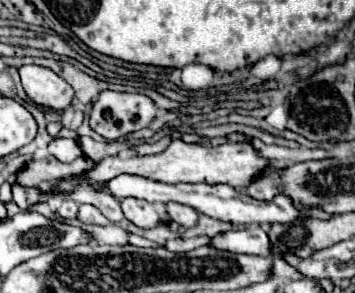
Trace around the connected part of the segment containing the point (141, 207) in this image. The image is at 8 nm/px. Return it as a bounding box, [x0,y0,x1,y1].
[122,197,160,229]

